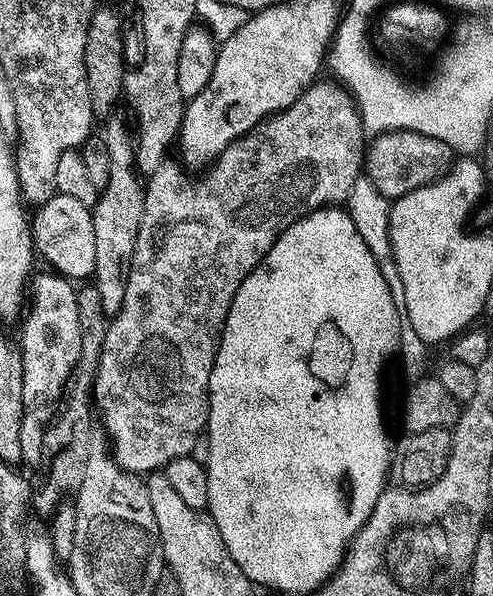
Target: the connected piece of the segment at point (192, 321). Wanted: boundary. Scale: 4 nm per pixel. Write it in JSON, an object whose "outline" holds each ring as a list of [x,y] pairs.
{"outline":[[[318,80],[309,86],[294,105],[287,107],[280,115],[274,115],[268,121],[262,121],[252,133],[248,134],[246,143],[234,143],[221,153],[212,167],[204,174],[202,181],[194,184],[183,177],[180,164],[166,163],[159,166],[144,186],[145,202],[143,203],[143,223],[139,223],[139,235],[135,243],[133,256],[133,270],[127,275],[127,295],[123,297],[123,307],[116,317],[108,322],[106,338],[103,340],[102,354],[99,356],[98,373],[94,377],[93,400],[99,421],[105,424],[105,433],[113,440],[112,460],[128,473],[148,475],[154,471],[164,470],[166,465],[175,459],[187,457],[192,454],[195,443],[202,440],[209,424],[209,380],[211,367],[215,363],[217,348],[221,342],[221,332],[225,326],[227,315],[231,311],[231,303],[235,299],[235,291],[251,275],[251,271],[271,251],[275,239],[291,223],[316,209],[334,206],[336,203],[345,203],[348,195],[355,186],[357,177],[362,176],[363,162],[367,152],[367,135],[361,126],[361,117],[356,104],[344,88],[338,84]]]}

